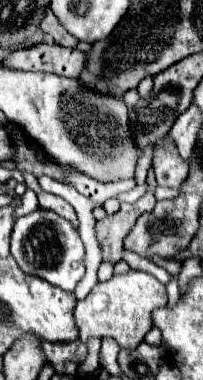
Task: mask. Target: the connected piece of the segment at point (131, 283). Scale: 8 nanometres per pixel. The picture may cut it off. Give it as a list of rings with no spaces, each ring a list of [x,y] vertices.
[[[138,270],[114,274],[108,282],[98,282],[92,292],[76,304],[74,318],[80,330],[80,340],[86,344],[90,338],[114,338],[122,348],[136,348],[152,328],[152,310],[166,302],[166,286],[154,276]]]

